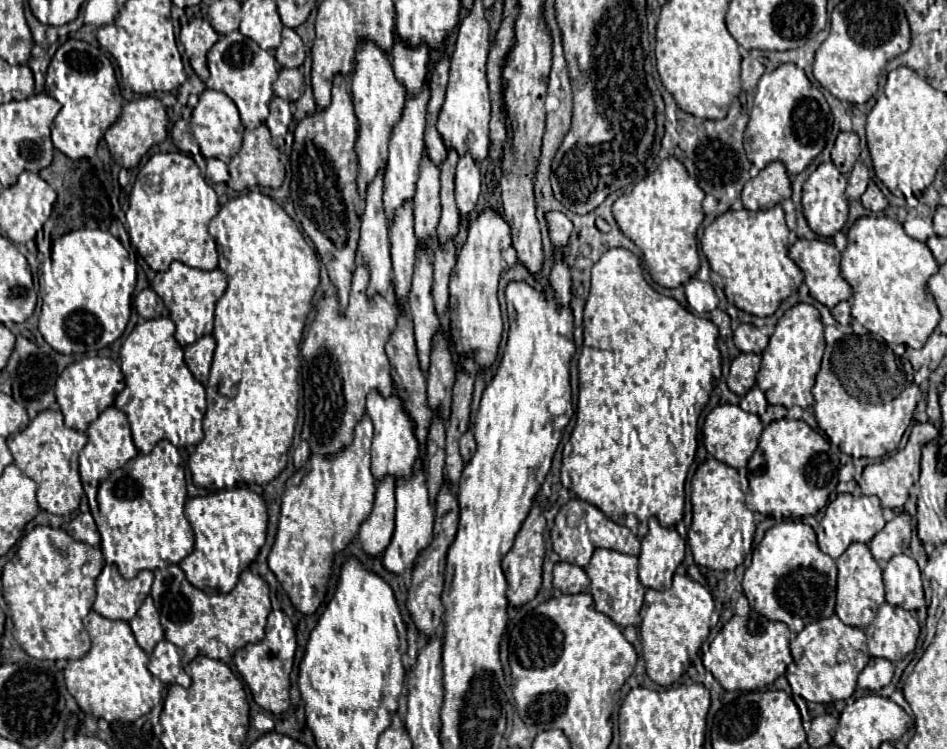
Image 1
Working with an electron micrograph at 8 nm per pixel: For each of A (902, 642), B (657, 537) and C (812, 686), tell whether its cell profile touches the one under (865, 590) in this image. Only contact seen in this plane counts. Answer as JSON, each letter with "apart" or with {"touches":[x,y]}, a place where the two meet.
{"A":{"touches":[876,611]},"B":"apart","C":{"touches":[847,624]}}

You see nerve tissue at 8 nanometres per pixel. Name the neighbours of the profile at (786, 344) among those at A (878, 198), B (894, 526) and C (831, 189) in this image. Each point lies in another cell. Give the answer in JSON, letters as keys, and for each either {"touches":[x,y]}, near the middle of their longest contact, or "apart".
{"A":"apart","B":"apart","C":"apart"}

